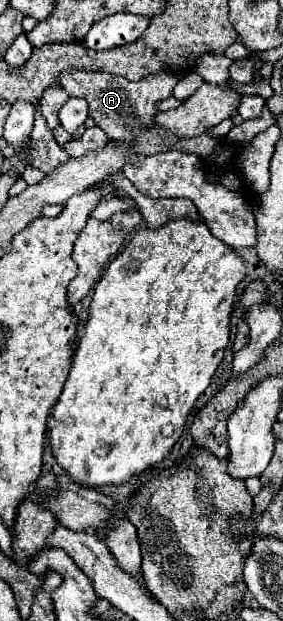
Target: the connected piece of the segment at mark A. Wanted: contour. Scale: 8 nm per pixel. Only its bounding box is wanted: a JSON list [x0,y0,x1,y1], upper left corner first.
[59,72,179,140]

